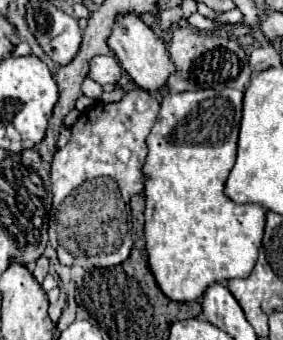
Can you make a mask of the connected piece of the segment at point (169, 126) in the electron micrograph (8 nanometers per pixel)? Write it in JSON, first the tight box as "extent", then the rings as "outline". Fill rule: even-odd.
{"extent":[144,89,266,301],"outline":[[[198,89],[168,93],[162,99],[158,119],[146,139],[148,157],[144,163],[144,235],[148,249],[148,263],[158,287],[172,301],[194,301],[202,297],[208,285],[232,277],[248,277],[258,259],[258,249],[264,235],[266,209],[258,203],[234,203],[224,193],[224,185],[236,161],[238,131],[242,121],[242,97],[238,89]]]}

